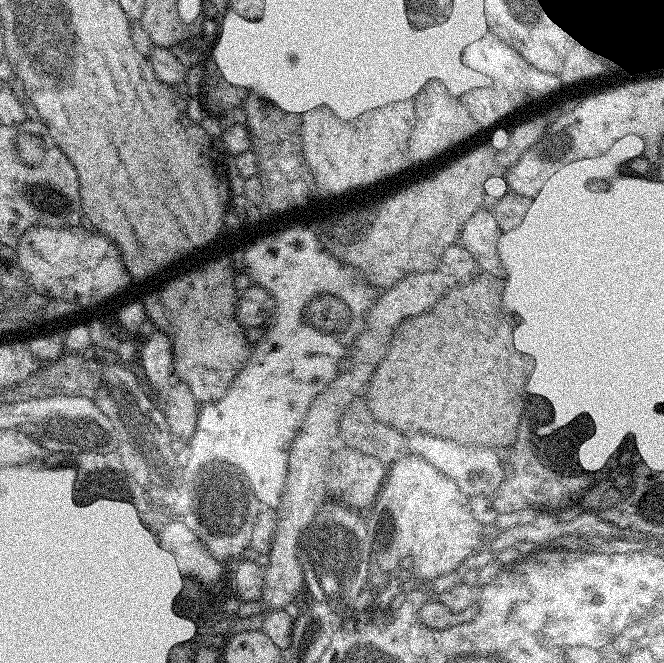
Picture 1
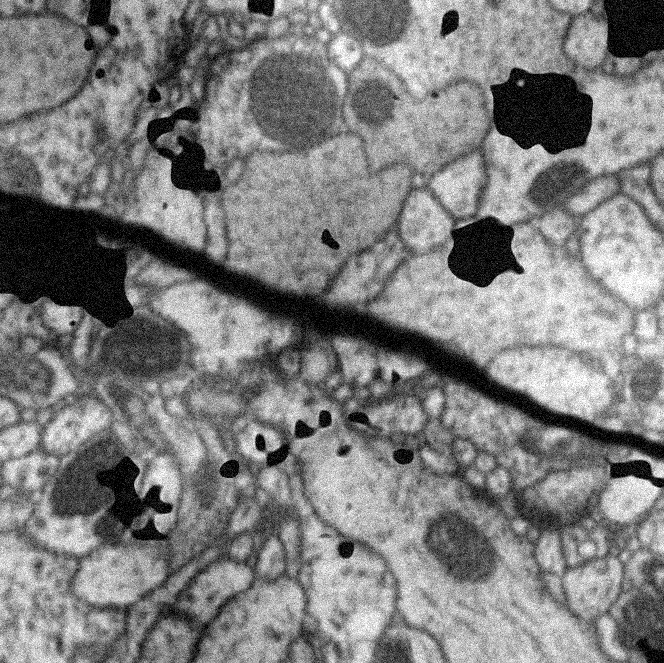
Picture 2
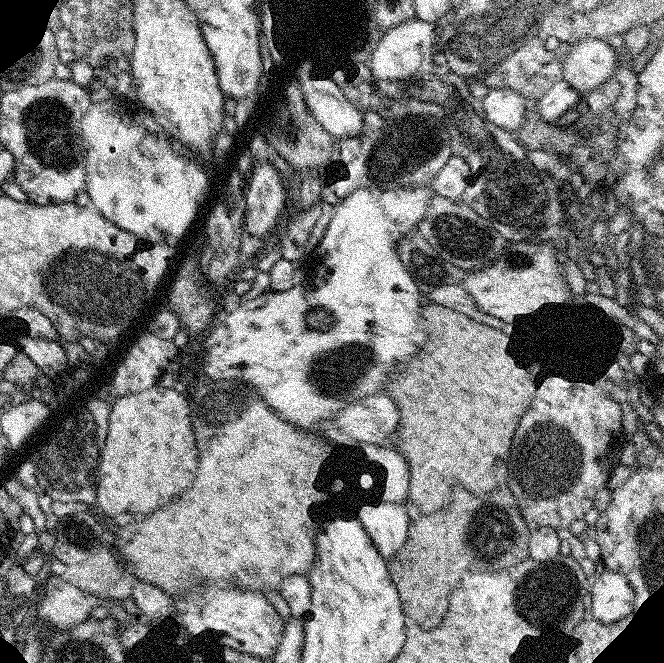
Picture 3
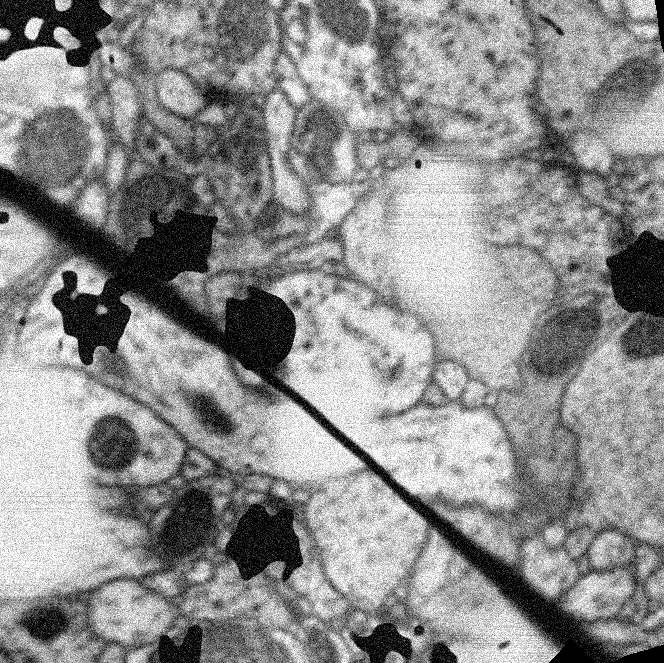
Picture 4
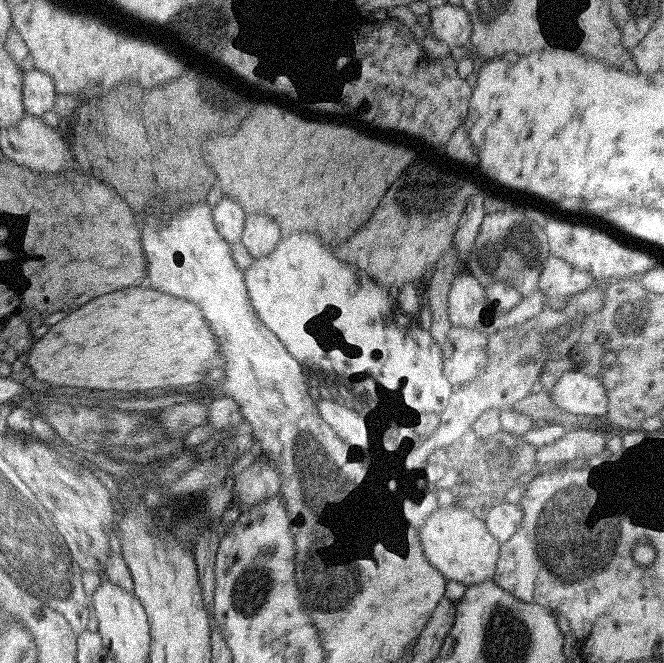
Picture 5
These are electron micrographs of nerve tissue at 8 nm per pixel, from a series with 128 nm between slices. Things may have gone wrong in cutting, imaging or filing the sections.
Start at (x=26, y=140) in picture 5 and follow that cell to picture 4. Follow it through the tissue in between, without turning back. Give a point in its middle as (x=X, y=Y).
(x=550, y=577)

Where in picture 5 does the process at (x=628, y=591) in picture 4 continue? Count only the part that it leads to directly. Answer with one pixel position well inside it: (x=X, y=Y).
(x=3, y=98)

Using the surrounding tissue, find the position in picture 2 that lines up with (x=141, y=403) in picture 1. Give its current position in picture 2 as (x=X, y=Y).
(x=201, y=451)

